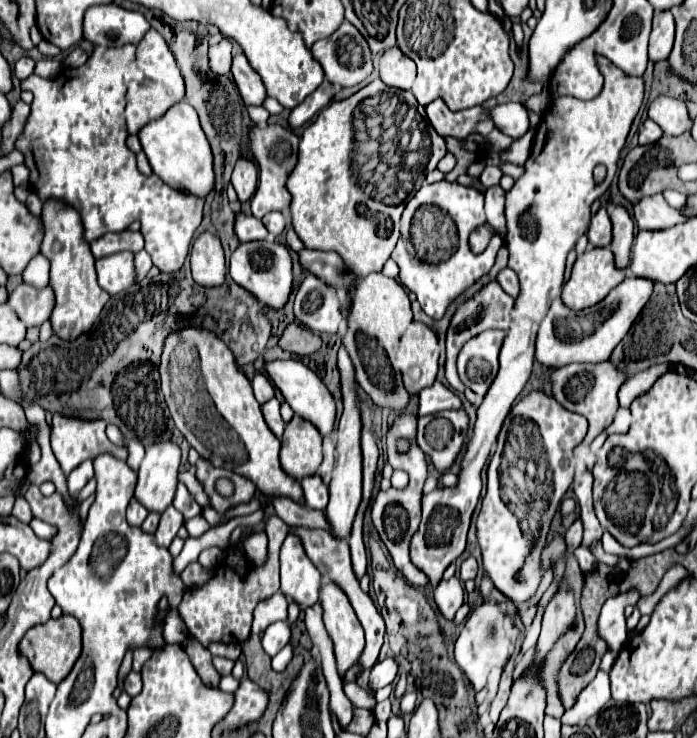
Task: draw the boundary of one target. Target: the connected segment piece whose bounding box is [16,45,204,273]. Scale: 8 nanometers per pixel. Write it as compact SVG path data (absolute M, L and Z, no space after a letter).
M100 45L94 47L90 59L78 69L62 69L58 77L50 83L38 75L32 75L22 81L22 89L30 89L34 93L32 113L26 123L22 137L18 137L16 147L26 157L26 167L30 169L30 183L34 185L40 199L58 197L66 199L68 205L78 209L82 223L84 223L84 237L86 241L94 241L108 231L122 231L134 221L142 223L142 235L146 241L146 251L152 255L152 263L164 271L174 273L182 267L194 231L202 223L202 207L204 201L174 191L162 179L148 179L136 167L136 155L128 149L128 129L124 119L124 105L126 105L126 87L130 83L130 67L134 63L136 45L122 45L122 49L102 49Z

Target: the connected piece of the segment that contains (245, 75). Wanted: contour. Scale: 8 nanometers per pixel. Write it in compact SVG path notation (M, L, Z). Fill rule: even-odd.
M244 53L234 55L232 77L234 77L238 91L246 105L262 105L264 103L264 99L268 97L266 87L262 85L262 77L258 77L258 73L254 73L254 69L250 69L250 63L246 61Z

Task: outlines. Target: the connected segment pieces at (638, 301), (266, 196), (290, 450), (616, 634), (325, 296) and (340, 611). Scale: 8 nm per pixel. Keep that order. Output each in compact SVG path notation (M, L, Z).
M626 277L618 287L614 287L604 301L598 305L584 309L584 311L572 311L566 307L560 297L552 301L552 307L546 315L546 319L540 325L538 341L536 341L536 361L548 367L564 367L568 363L598 363L608 361L614 347L622 341L622 337L628 333L630 325L650 299L654 283L642 277Z
M280 125L252 127L250 149L252 149L252 159L258 163L258 169L260 169L258 189L250 199L250 205L252 205L252 215L256 219L262 219L272 209L290 207L292 197L290 197L290 191L286 189L286 179L298 163L298 137L292 133L292 129L284 129Z
M298 415L292 417L282 437L280 463L282 469L298 481L306 475L318 473L322 463L322 435L314 423Z
M630 591L630 593L621 593L610 597L602 607L602 613L598 619L598 633L608 643L608 649L614 653L618 653L622 649L622 645L628 641L624 607L636 605L638 599L640 599L640 593Z
M312 273L306 275L294 299L294 315L314 333L336 333L342 322L342 303L334 287Z
M328 581L320 591L320 601L324 607L324 625L334 643L336 663L340 677L356 665L364 649L364 631L356 613L350 605L350 599L334 581Z

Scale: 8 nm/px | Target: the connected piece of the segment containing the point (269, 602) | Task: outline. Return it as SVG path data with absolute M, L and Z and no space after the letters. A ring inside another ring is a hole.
M274 593L272 597L260 601L254 609L254 621L252 621L252 633L258 635L262 633L270 623L276 623L276 621L286 621L288 613L288 599L284 593Z

